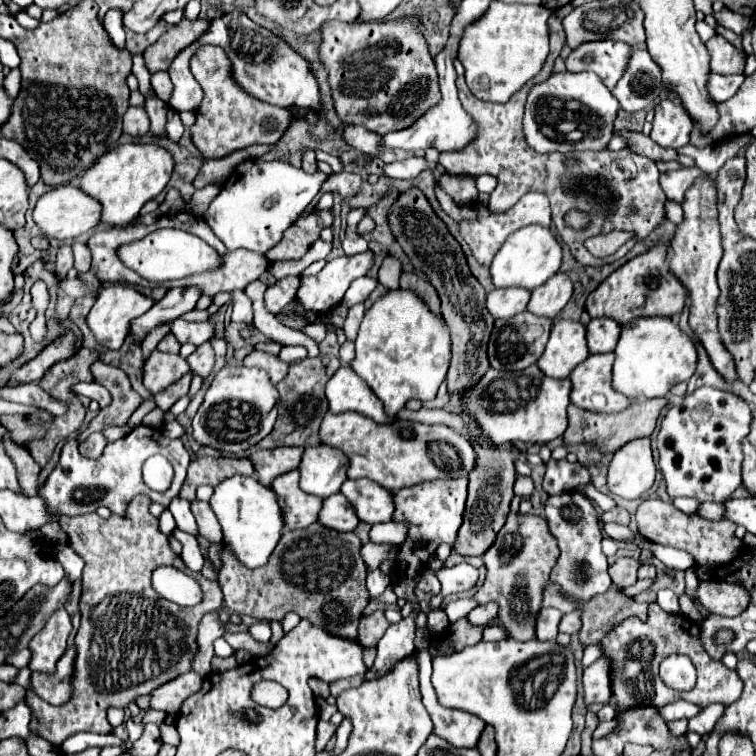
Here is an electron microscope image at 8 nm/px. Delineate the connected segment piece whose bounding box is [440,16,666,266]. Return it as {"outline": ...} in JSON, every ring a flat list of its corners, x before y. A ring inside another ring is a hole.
{"outline":[[556,16,548,18,548,32,550,32,550,54,548,54,540,74,536,74,534,80,528,80,508,102,504,102,504,104,484,102,470,92,464,78,456,80,460,102,462,102,464,110,474,118,478,130,476,130,474,140,466,148,452,150,452,152,442,152,440,154,440,164,450,174,474,174,474,176,492,174,492,176,496,176,498,186,490,194,490,202,488,202,490,212,510,210,528,192,540,192,540,194,548,196,550,208,552,208,552,222,554,222,556,232,562,238,562,242,570,248,570,254,582,266,604,266,608,262,614,262,614,260,620,260,622,256,626,256,638,240,644,240,646,236,650,236,664,222,664,218,666,218,666,210,664,210,666,196,664,196,664,192,660,188,660,182,658,182,660,172,656,168,656,162,646,158,646,156,638,156,638,154,630,152,628,148,618,150,618,152,610,152,610,150,572,152,568,156,578,158,580,164,566,168,564,166,566,156,562,156,562,152,538,154,538,152,530,150,530,146,526,146,524,132,522,132,522,116,524,116,526,94,534,84,544,82,552,74,554,60,560,54,560,50,564,46,564,40,566,40,564,30,562,30,562,22],[608,202,614,204,612,210,608,208],[628,202,634,202,634,206,636,206,634,216,626,214],[572,208,586,210,590,214,592,226,586,228,586,230,580,230,580,232,574,232,574,230,566,228,562,218],[614,230,630,230,636,236,630,242,626,242,622,248,618,248,612,256,594,258,586,250,584,240,590,238,590,236,608,234,608,232,614,232]]}

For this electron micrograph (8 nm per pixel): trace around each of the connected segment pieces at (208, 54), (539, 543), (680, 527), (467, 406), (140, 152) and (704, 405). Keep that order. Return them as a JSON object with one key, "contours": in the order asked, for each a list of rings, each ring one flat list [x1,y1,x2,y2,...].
{"contours":[[[202,46,192,56,190,68,204,90,204,100,196,110,196,122,190,128,192,142,196,144,204,160,218,160,232,154,234,150,252,144,276,144,280,140,292,120,290,110,258,102,244,90,238,90,238,86,234,86,234,80,230,78,230,60,226,58,224,50,220,50,218,46]],[[510,512,506,524,498,532,494,544,484,552,486,580,478,588,474,600,478,604,498,602,498,618,502,628,514,640,536,638,536,618,542,608,542,592,548,582,548,574,558,558,558,540,550,534,548,524,542,516]],[[648,498,644,500,638,510,636,510,636,522,638,522,638,532,662,546,678,548,694,556,698,566,720,566,722,562,730,562,738,556,738,550,742,548,742,540,736,538,734,522,726,520,704,520,696,514,684,514,676,510,672,504,662,502,658,498]],[[536,364,518,374,490,368,476,386,462,392,461,402,463,415,472,418,494,444,546,444,562,436,568,426,566,406,570,404,570,380,546,378]],[[130,142,114,150,108,150,90,170,86,170,80,178,80,188,100,202,102,206,100,222,108,226,120,226,132,222,138,216,140,208,166,188,172,168,174,160,166,148,156,144]],[[702,386,694,390,692,394,684,396,680,404,670,406,666,416,662,418,660,432,656,438,658,446,658,466,662,470,664,482,666,482,666,492,668,496,686,496,686,498,696,498,700,502,712,500,712,502,724,502,726,498,732,496,732,492,742,486,742,448,740,442,742,438,750,432,750,406,736,394,716,390,710,386]]]}

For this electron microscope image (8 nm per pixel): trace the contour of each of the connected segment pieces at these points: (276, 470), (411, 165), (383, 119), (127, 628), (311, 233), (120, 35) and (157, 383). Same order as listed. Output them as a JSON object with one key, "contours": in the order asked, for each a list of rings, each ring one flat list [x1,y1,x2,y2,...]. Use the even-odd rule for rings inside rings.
{"contours":[[[274,448,274,450,256,450,248,458,256,470,258,482,270,486,270,482,290,470,298,468,302,448]],[[411,157,403,161,386,164,385,174,392,179,412,180,424,170,433,170,436,163,428,162,424,158]],[[418,16,388,22,330,20,320,26,318,54,328,72,336,114,344,124,360,124,382,136,408,128,440,102,438,72,420,20]],[[138,496,136,502,130,502,124,516,112,514,110,518,100,518,98,514,84,514,74,518,60,518,60,528,68,534,68,546,86,562,82,576,82,596,80,596,80,628,74,638,76,642,76,660,74,674,70,680,72,696,70,702,52,706,40,700,36,694,28,692,26,702,32,710,32,730,55,746,60,746,68,737,80,730,92,730,96,734,110,734,112,726,106,720,106,710,110,706,124,708,140,696,150,694,154,688,174,680,176,676,190,670,190,658,194,656,194,638,198,632,198,622,206,612,212,612,214,606,222,606,222,594,218,582,206,580,200,572,186,568,182,558,172,552,168,538,158,528,158,518,148,512,150,500],[156,566,174,566,184,574,190,574,198,580,204,590,200,604,184,608,160,598,150,586,150,574]],[[308,210,308,212,304,212,290,226,290,230,284,232,282,240,266,252,266,258,270,262,286,260,286,258,302,258,304,252,310,248,310,244,314,244,320,238,322,228,332,226,332,220,334,220,332,210,326,210,326,212]],[[112,8,112,10,106,12,106,16,104,16,104,28,110,34,110,38,114,40,114,44,118,48,124,48,126,34,124,34,124,26,122,26,122,10,120,8]],[[154,350,152,356,144,362,144,386,150,388,152,394,158,394,188,372,188,362,178,354,162,354]]]}

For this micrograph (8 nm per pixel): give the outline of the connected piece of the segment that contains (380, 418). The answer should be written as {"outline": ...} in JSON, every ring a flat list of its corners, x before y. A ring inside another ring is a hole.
{"outline":[[348,366,338,368,334,376,328,380,326,398,328,398,332,414,358,412,380,424,390,422,386,420,382,404,378,402,378,398,374,398,372,390]]}

